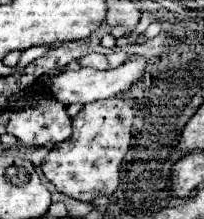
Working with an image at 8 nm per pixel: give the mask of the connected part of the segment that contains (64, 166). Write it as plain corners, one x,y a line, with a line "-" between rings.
107,98
85,104
73,120
71,138
57,144
43,158
41,170
45,178
57,192
81,202
91,202
97,196
111,196
119,184
119,164
129,150
133,118
135,106
129,100

